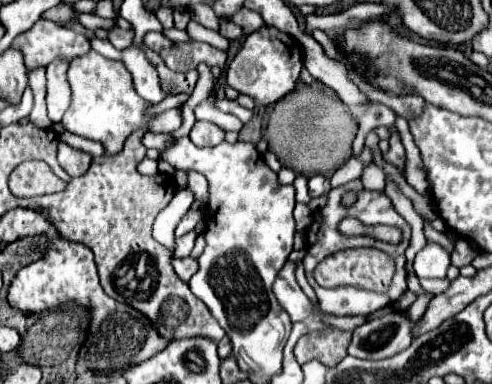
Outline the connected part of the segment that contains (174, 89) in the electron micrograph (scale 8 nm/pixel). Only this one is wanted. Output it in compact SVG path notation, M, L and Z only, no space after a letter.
M143 45L142 50L151 64L157 69L161 78L162 87L168 95L175 96L180 93L192 94L199 78L197 69L190 70L186 73L174 73L174 71L166 67L162 58L146 45Z

